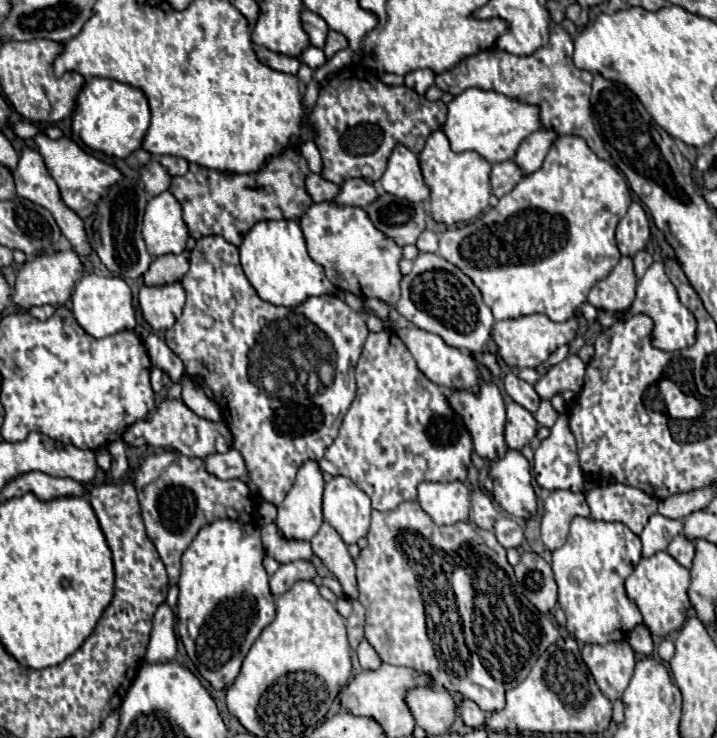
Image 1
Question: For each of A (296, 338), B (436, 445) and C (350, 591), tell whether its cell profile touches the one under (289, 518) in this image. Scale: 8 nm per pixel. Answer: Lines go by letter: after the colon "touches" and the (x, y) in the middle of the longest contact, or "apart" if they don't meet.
A: touches (295, 477)
B: touches (320, 467)
C: touches (317, 531)

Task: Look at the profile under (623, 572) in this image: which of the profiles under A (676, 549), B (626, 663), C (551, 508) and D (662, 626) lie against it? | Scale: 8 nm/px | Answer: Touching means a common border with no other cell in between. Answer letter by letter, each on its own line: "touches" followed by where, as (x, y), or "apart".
A: apart
B: touches (602, 643)
C: touches (568, 530)
D: touches (627, 594)

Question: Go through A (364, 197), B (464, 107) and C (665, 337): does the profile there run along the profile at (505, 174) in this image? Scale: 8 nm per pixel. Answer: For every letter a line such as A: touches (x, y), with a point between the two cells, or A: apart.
A: apart
B: touches (501, 161)
C: apart

